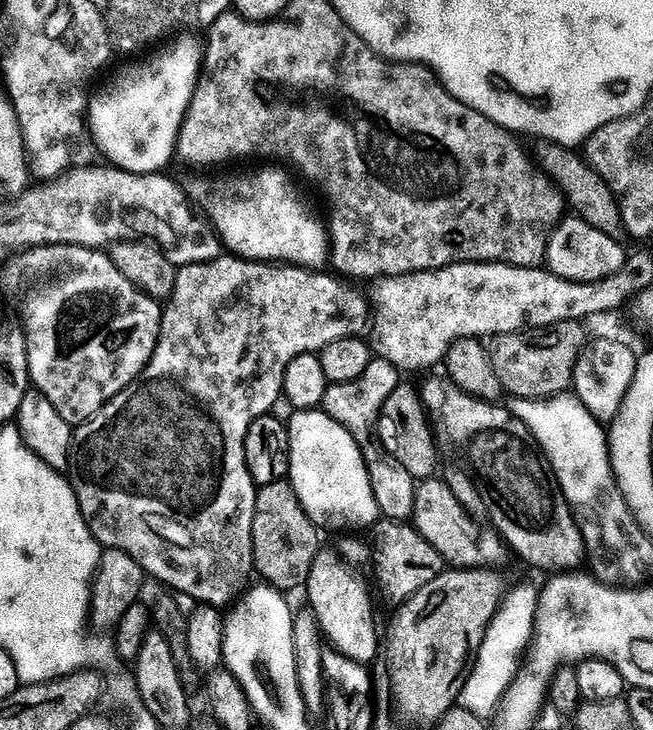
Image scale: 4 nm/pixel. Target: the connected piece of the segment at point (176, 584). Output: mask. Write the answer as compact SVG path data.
M222 254L217 260L188 264L177 271L172 299L167 301L160 317L160 337L150 362L133 384L127 384L97 416L79 425L72 433L72 445L68 451L72 493L76 495L82 518L97 545L124 551L151 579L153 576L158 583L173 588L168 590L176 594L181 592L201 605L224 610L245 591L244 575L248 568L250 572L252 519L258 491L244 461L246 430L260 416L269 415L275 400L282 395L284 368L302 354L319 353L324 348L324 340L334 342L332 336L328 336L328 332L332 332L332 324L328 324L328 312L332 312L332 308L328 308L328 282L331 278L331 275L316 270L285 266L279 262L246 260L235 254Z

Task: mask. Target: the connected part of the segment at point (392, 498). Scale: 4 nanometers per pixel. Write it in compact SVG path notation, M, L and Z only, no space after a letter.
M373 358L370 366L366 366L362 378L354 378L354 382L329 384L322 408L330 418L334 418L334 422L341 424L352 435L354 442L360 447L381 517L385 520L408 522L411 521L414 510L417 481L406 474L406 470L402 470L402 466L398 466L398 462L394 462L394 458L376 441L376 423L382 406L386 406L386 398L390 398L390 394L394 394L401 383L402 372L391 359Z

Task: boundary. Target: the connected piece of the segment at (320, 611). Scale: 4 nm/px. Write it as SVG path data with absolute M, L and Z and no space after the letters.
M317 551L316 557L313 558L312 569L306 581L308 588L308 600L312 603L310 612L315 617L316 623L323 639L331 645L335 651L340 652L346 658L353 660L354 663L363 666L370 665L372 659L378 656L378 640L376 644L376 620L372 617L372 600L368 597L366 589L360 585L360 580L344 565L344 560L336 552Z

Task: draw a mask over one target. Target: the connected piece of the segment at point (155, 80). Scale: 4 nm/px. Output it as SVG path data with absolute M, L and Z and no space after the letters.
M184 36L181 40L176 40L169 46L165 52L160 52L157 56L152 56L149 60L144 60L141 64L128 64L120 73L116 76L116 81L113 82L109 88L104 88L96 97L92 100L86 108L86 124L90 129L90 136L96 139L96 144L109 156L111 163L117 168L125 168L127 172L133 172L134 174L150 174L151 172L160 174L165 171L164 168L171 162L172 156L174 160L174 153L176 152L176 140L180 137L180 127L184 124L184 116L188 112L188 107L192 101L192 95L196 89L196 83L200 80L200 73L202 71L202 65L204 63L204 48L192 36Z

